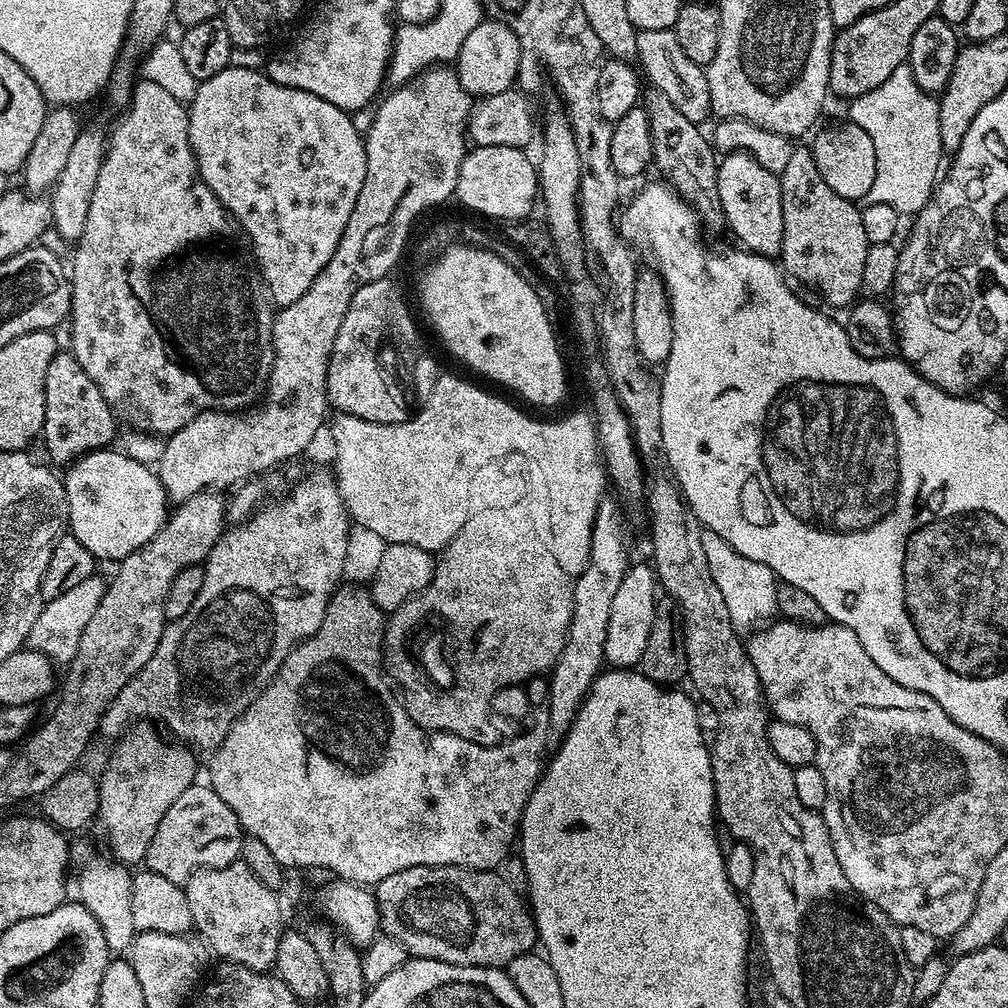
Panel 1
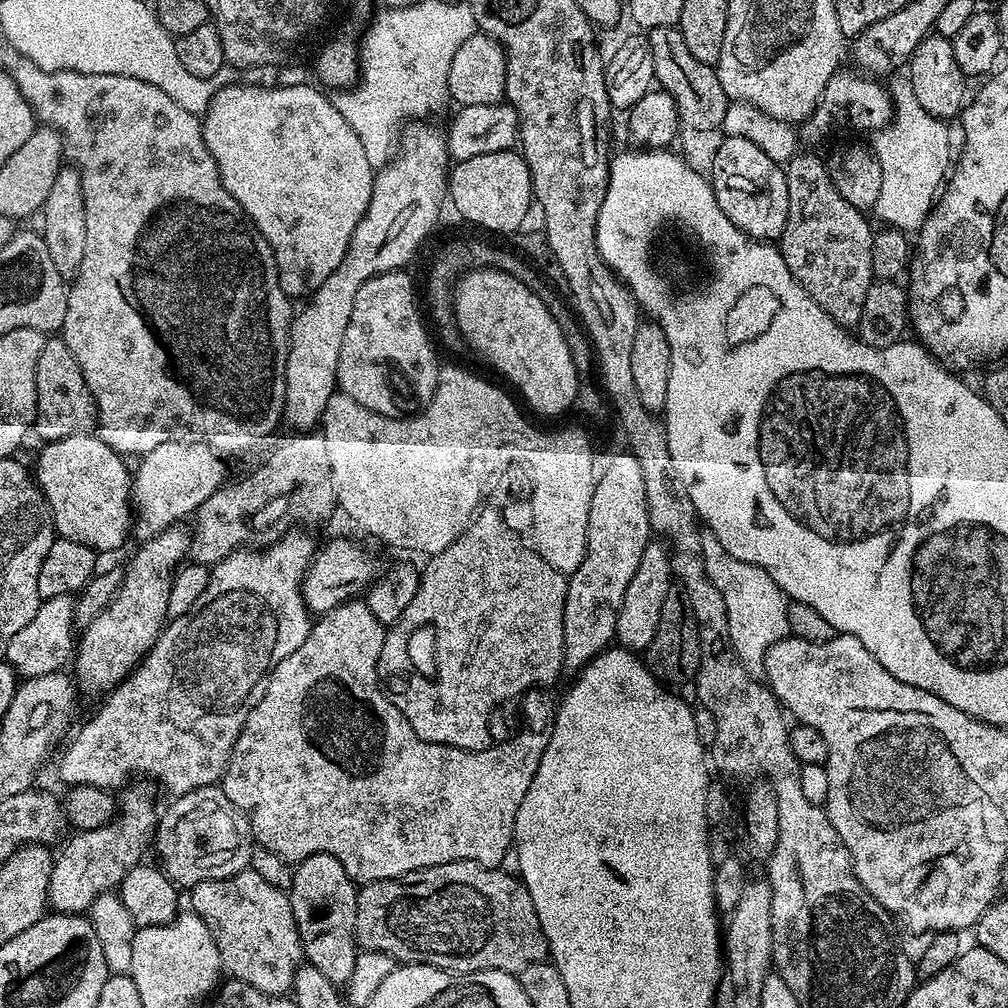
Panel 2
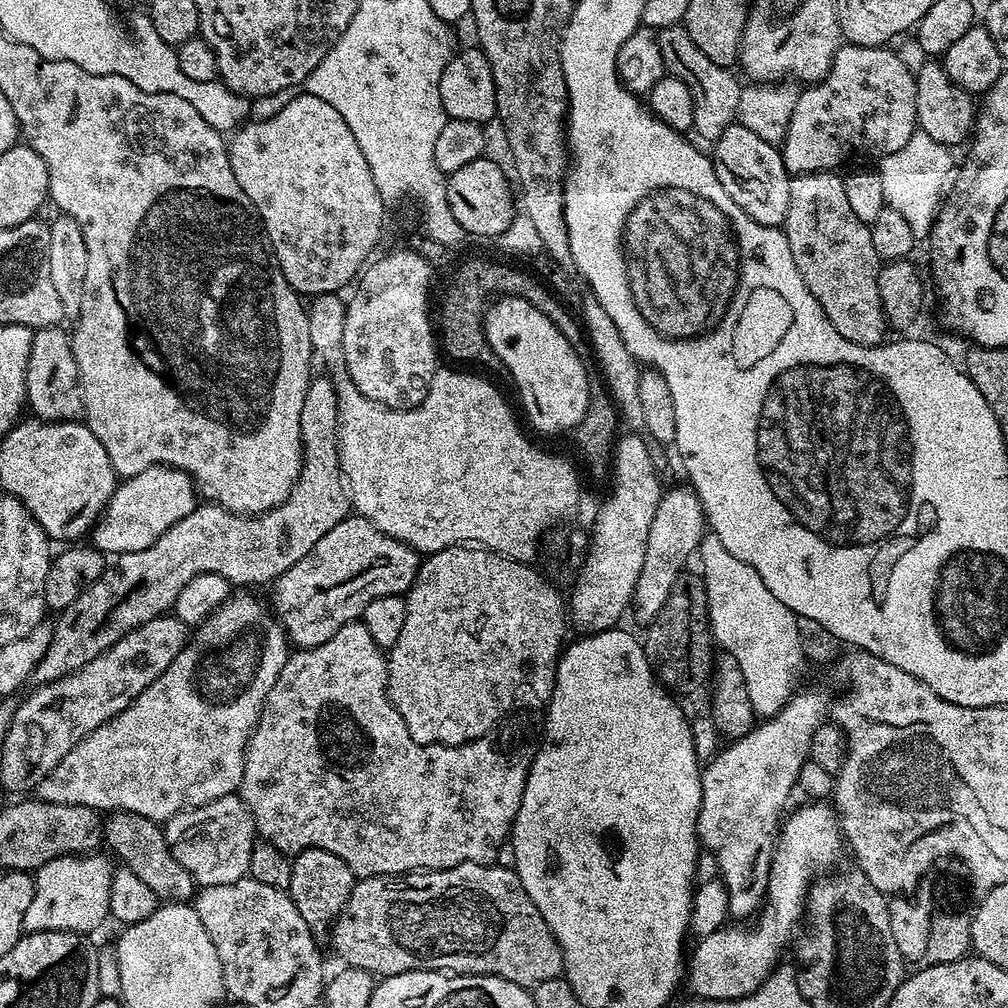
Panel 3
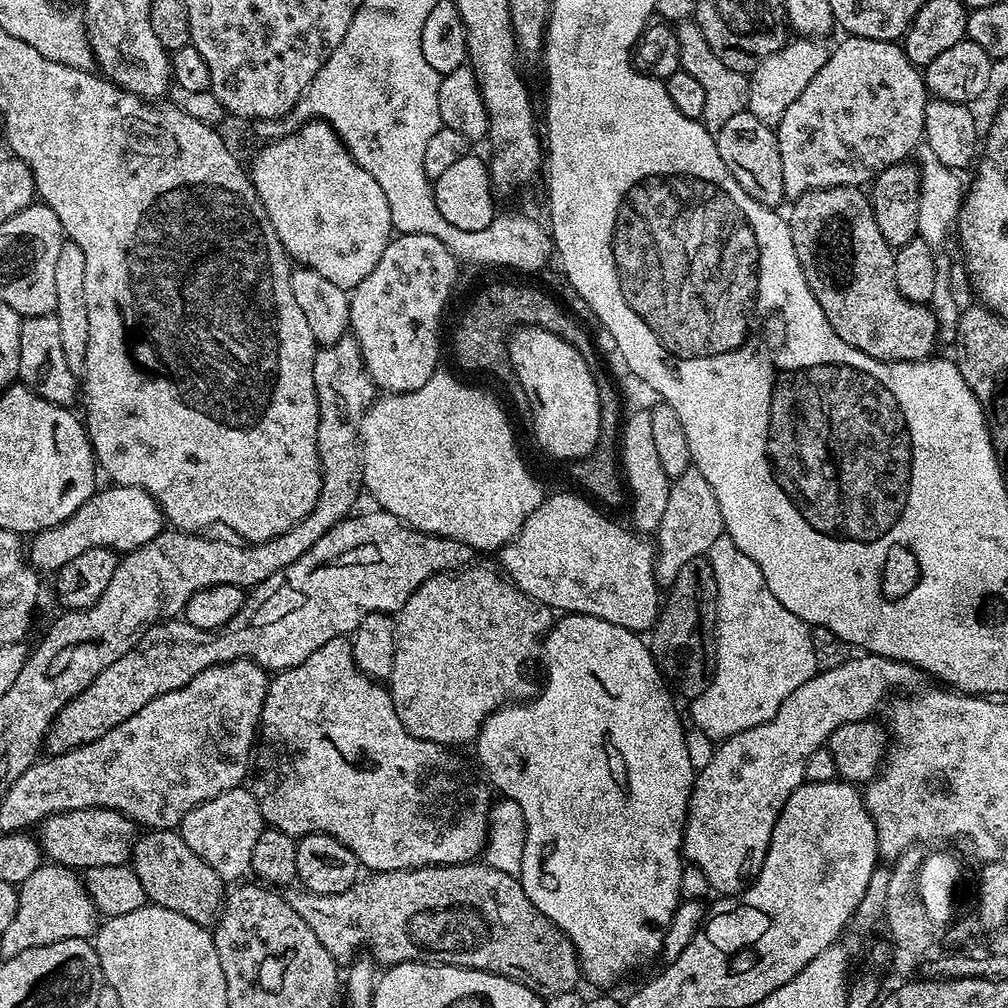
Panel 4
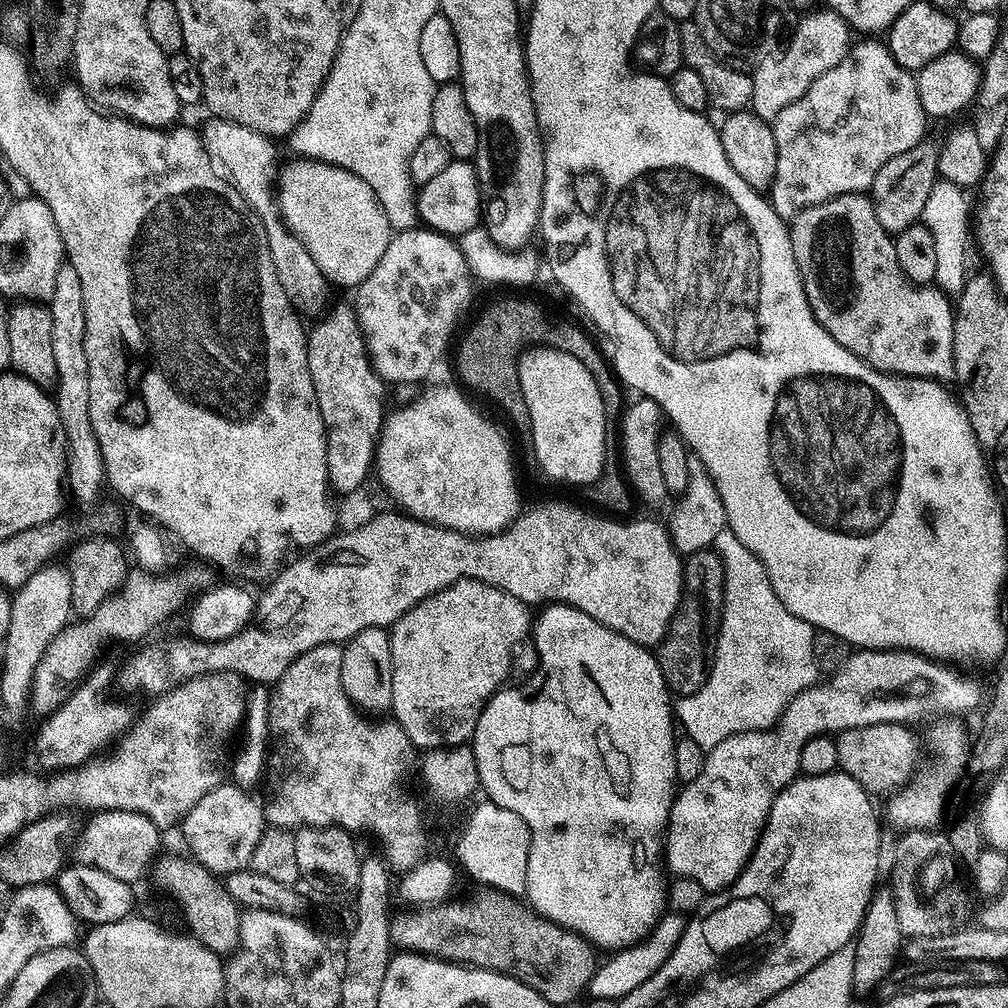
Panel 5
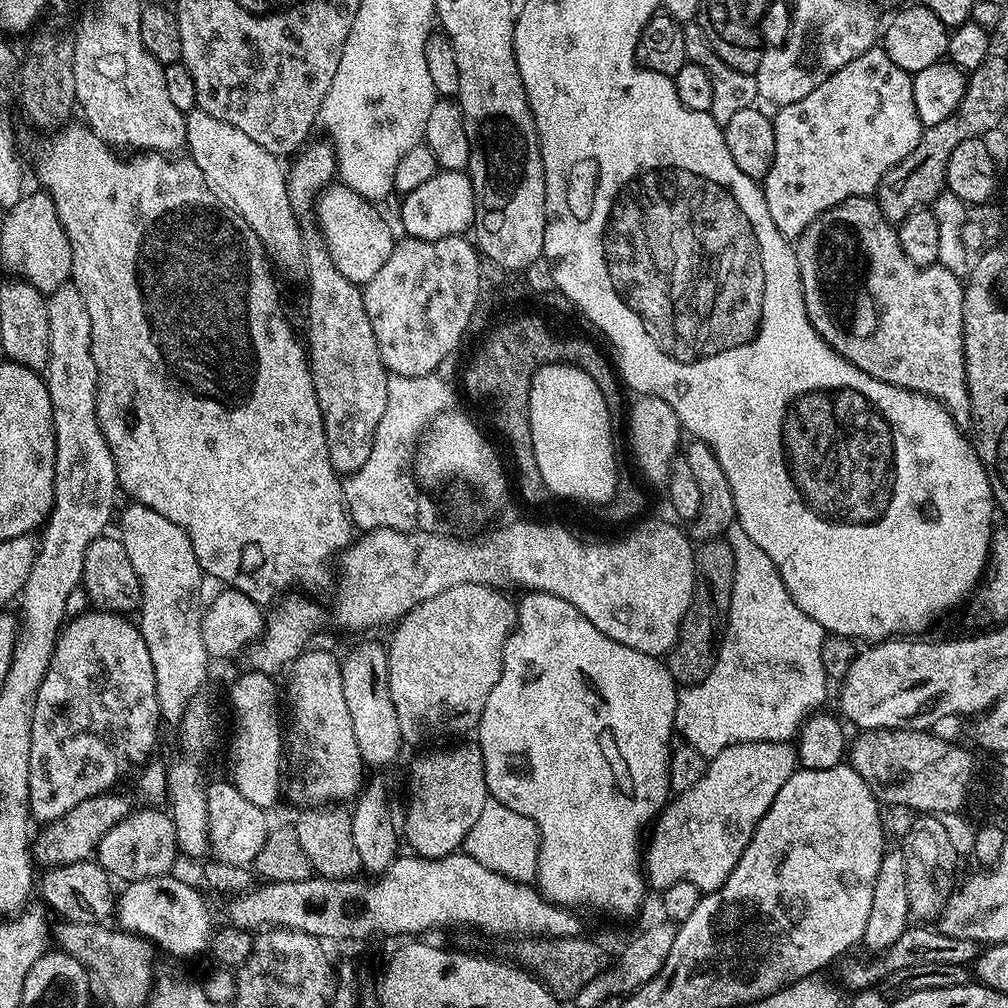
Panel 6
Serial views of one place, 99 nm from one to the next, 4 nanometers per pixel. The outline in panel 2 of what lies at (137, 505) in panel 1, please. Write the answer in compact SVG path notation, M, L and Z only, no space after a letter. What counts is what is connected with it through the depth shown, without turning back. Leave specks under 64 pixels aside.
M89 434L86 436L75 436L74 438L62 439L62 440L58 440L55 442L48 442L48 443L45 443L43 445L43 447L44 447L44 449L41 450L40 457L38 457L36 460L36 468L34 467L34 479L35 479L36 483L40 485L40 488L43 489L44 496L47 497L47 499L48 499L48 507L51 508L51 510L52 510L52 520L55 521L55 523L56 523L57 537L60 537L60 538L63 538L66 540L73 540L74 542L82 542L82 546L90 546L92 548L93 552L95 552L97 554L103 554L103 552L118 551L119 548L122 547L123 544L127 542L128 536L129 536L129 540L130 540L130 533L133 531L133 528L134 528L134 512L133 512L133 507L132 507L133 477L130 475L130 468L129 468L129 472L128 472L127 466L124 465L125 457L123 455L121 455L121 453L114 451L113 448L110 447L109 444L107 444L107 442L105 440L100 439L99 435L96 435L96 434Z

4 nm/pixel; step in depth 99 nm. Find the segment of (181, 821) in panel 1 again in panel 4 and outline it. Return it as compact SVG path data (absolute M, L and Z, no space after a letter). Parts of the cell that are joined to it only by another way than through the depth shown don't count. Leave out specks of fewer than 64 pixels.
M247 787L231 788L205 804L199 804L183 818L178 831L180 837L226 882L236 882L243 872L247 873L252 866L254 846L258 843L258 834L266 827L260 813L260 802L255 795L247 792Z

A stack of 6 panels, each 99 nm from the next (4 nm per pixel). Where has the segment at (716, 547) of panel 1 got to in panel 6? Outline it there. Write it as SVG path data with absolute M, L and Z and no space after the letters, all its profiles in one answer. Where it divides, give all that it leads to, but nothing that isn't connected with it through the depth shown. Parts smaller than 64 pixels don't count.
M738 522L731 524L726 538L734 550L734 590L730 594L728 622L718 645L714 670L700 683L681 687L676 698L674 728L679 739L681 736L685 745L707 758L717 756L726 746L742 742L791 741L806 717L823 705L820 703L827 698L830 687L826 670L822 670L824 628L794 602L786 582L782 582L782 574L778 574L778 566L770 562L766 550L756 545Z

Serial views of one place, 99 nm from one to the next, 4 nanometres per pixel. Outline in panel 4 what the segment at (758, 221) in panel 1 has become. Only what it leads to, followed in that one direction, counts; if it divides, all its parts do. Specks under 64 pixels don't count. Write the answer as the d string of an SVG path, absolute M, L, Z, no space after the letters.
M742 111L729 118L726 126L722 126L714 134L718 154L722 154L722 162L726 162L726 170L734 174L734 182L767 208L776 208L780 203L785 203L786 197L782 186L782 154L778 154L778 138L773 125L758 122L754 114Z

